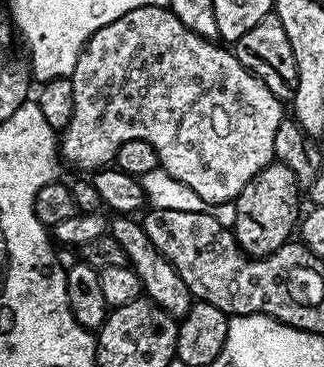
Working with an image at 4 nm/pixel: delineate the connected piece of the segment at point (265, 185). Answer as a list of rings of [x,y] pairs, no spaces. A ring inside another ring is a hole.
[[[276,161],[269,163],[259,174],[251,177],[247,185],[243,185],[243,193],[239,193],[235,200],[235,221],[231,230],[245,254],[254,257],[270,255],[290,242],[289,234],[292,231],[294,234],[299,223],[297,191],[299,184],[295,173],[291,173],[287,165]]]

